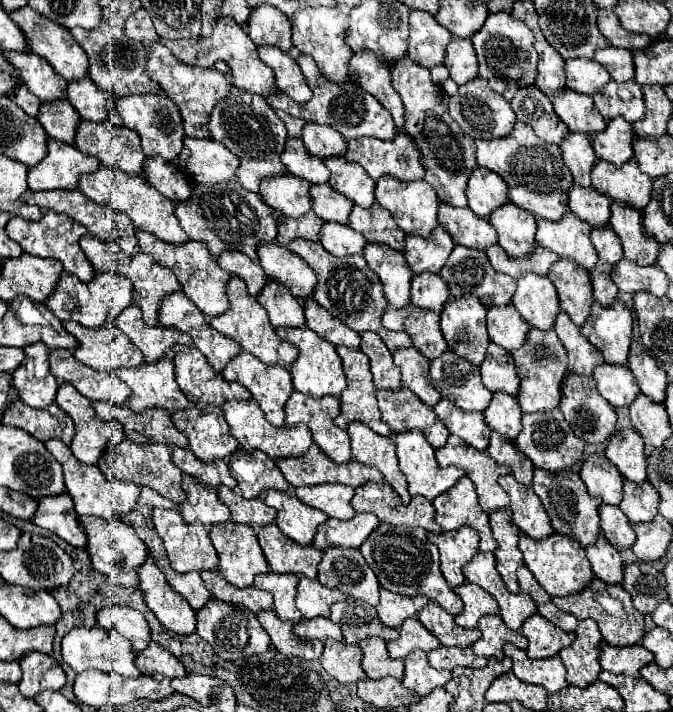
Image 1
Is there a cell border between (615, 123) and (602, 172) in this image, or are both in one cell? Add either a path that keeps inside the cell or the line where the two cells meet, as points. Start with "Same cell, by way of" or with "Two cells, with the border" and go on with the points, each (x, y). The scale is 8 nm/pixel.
Two cells, with the border (599, 159), (601, 161), (611, 162), (611, 165), (617, 166), (619, 169), (622, 166), (625, 166), (626, 162), (629, 162), (631, 159), (633, 159)

